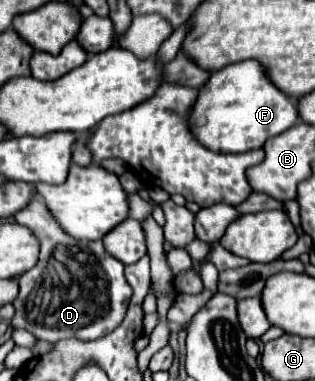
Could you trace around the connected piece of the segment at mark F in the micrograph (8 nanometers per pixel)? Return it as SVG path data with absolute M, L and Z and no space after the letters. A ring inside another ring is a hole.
M244 60L212 72L208 84L198 90L198 100L190 116L192 134L214 152L250 152L266 144L268 138L292 128L298 108L270 78L264 64Z

